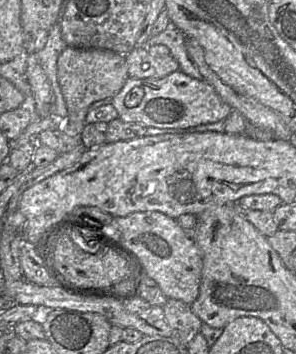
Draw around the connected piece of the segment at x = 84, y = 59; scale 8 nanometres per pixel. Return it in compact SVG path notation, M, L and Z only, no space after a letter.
M67 46L57 61L58 81L65 99L68 117L59 119L59 129L69 135L80 135L86 125L91 105L102 99L113 98L129 78L125 55L97 48Z

